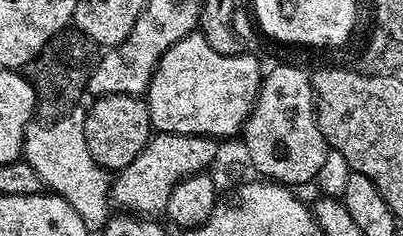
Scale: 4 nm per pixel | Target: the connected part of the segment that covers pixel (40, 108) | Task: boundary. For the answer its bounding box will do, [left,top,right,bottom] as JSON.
[25,30,97,122]

